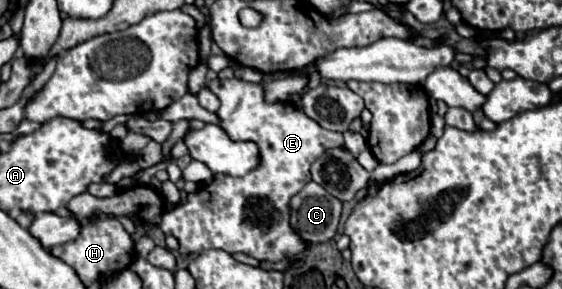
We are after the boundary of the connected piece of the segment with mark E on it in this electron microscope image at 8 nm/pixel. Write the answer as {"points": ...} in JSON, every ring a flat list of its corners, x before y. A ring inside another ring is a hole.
{"points":[[238,78,232,80,212,80,208,88,220,98,218,108,218,126,234,140,234,142,256,142,260,162,254,170,250,170,246,176,234,178,226,174,214,174,212,182,206,186,200,186,196,192,186,196,184,204,176,204,162,216,162,232,166,236,174,236,180,242,178,252,180,254,200,254,206,250,224,250,228,254,248,254,256,260,268,260,268,262,280,262,294,258,308,250,308,242,290,226,290,200,312,180,310,166,314,160,318,160,326,150,338,148,344,144,344,136,332,130,322,128,316,120,306,116,296,104,292,102,276,102,266,104,264,102,264,88,260,84,250,84],[268,218,270,224,258,224,258,220]]}

